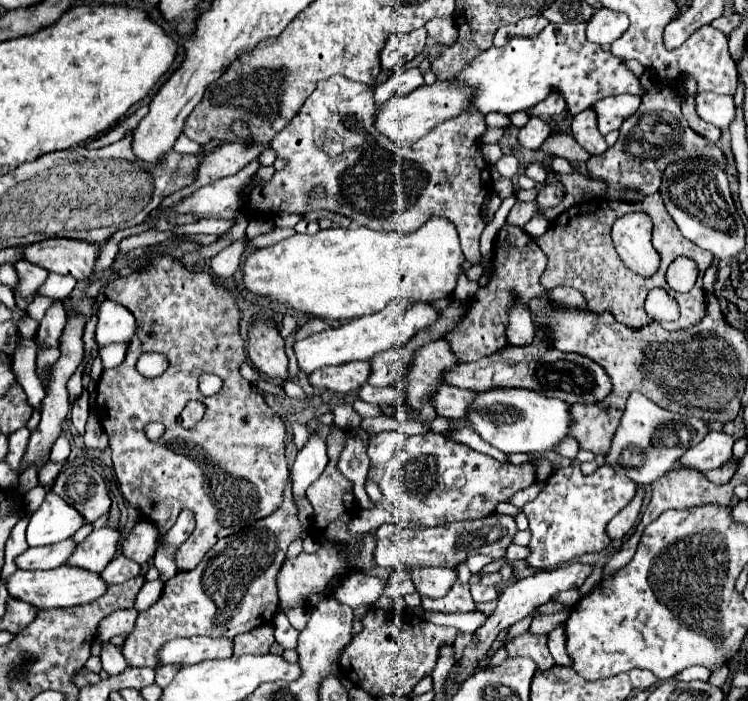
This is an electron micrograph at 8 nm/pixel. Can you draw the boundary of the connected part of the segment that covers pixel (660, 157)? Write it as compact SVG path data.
M652 87L642 97L640 109L622 123L618 141L608 147L604 155L592 155L586 165L590 177L598 177L608 183L608 199L622 199L622 189L640 189L644 195L658 193L664 167L678 159L712 161L722 169L726 169L728 165L726 155L710 141L704 141L704 137L700 137L688 125L688 121L684 121L684 115L680 111L680 95L676 91L672 93L672 89L666 87Z

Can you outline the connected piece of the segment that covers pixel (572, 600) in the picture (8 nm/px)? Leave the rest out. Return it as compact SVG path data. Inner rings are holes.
M576 588L570 589L568 591L562 591L562 593L559 593L552 600L559 603L575 605L580 600L580 598L581 598L580 592L578 591L578 588Z

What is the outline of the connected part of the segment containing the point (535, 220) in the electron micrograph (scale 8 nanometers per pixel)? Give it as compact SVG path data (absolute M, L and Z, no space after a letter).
M536 213L526 225L524 225L524 231L530 235L530 237L540 237L542 233L546 233L550 227L550 221L546 219L544 213Z

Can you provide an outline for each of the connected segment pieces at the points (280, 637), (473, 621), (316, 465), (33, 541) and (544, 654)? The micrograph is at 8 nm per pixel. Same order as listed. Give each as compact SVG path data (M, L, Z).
M278 613L274 619L274 631L276 631L276 641L284 647L284 649L296 649L296 641L298 641L298 631L294 627L290 627L286 615Z
M470 611L470 613L454 613L454 615L444 615L444 613L424 613L424 619L436 623L436 625L450 625L456 627L460 633L476 633L476 629L480 629L480 625L484 625L484 621L488 619L484 613L480 611Z
M320 431L310 433L306 445L298 449L296 461L292 465L292 501L298 507L298 501L304 499L306 489L320 477L328 463L326 457L326 437Z
M48 489L44 503L30 517L26 539L30 547L50 545L72 537L82 525L86 525L86 521L80 517L80 511L66 503L58 493Z
M524 633L514 641L506 643L506 651L508 651L508 657L532 657L532 661L538 665L538 671L546 671L556 663L546 647L544 635Z

